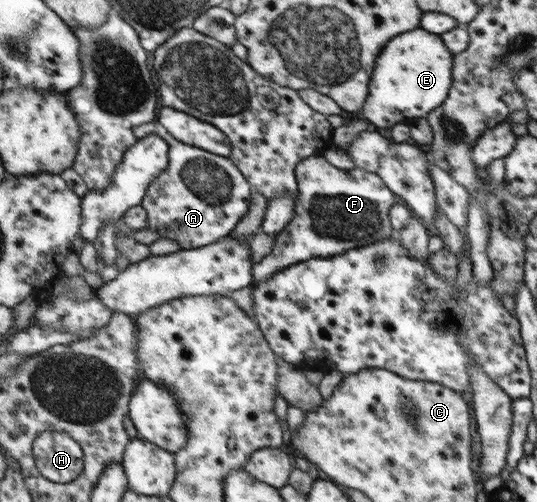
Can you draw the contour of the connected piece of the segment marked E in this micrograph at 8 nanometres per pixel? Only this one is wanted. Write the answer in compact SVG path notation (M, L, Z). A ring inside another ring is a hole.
M422 28L392 38L376 62L376 78L372 78L372 94L368 94L368 106L363 106L362 116L382 128L390 128L399 122L418 120L428 116L430 110L442 105L450 82L454 84L452 54L442 40Z

